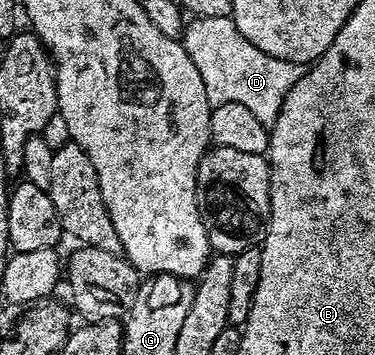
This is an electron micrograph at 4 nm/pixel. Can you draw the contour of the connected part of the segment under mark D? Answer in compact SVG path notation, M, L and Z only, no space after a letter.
M231 16L195 17L185 27L182 43L186 54L190 54L190 62L194 62L198 74L202 74L202 86L206 86L208 103L215 106L238 102L238 106L246 106L246 110L250 110L250 114L254 114L254 118L265 126L276 121L286 94L294 90L306 71L305 65L298 62L286 62L282 58L262 54L258 46L242 38Z

